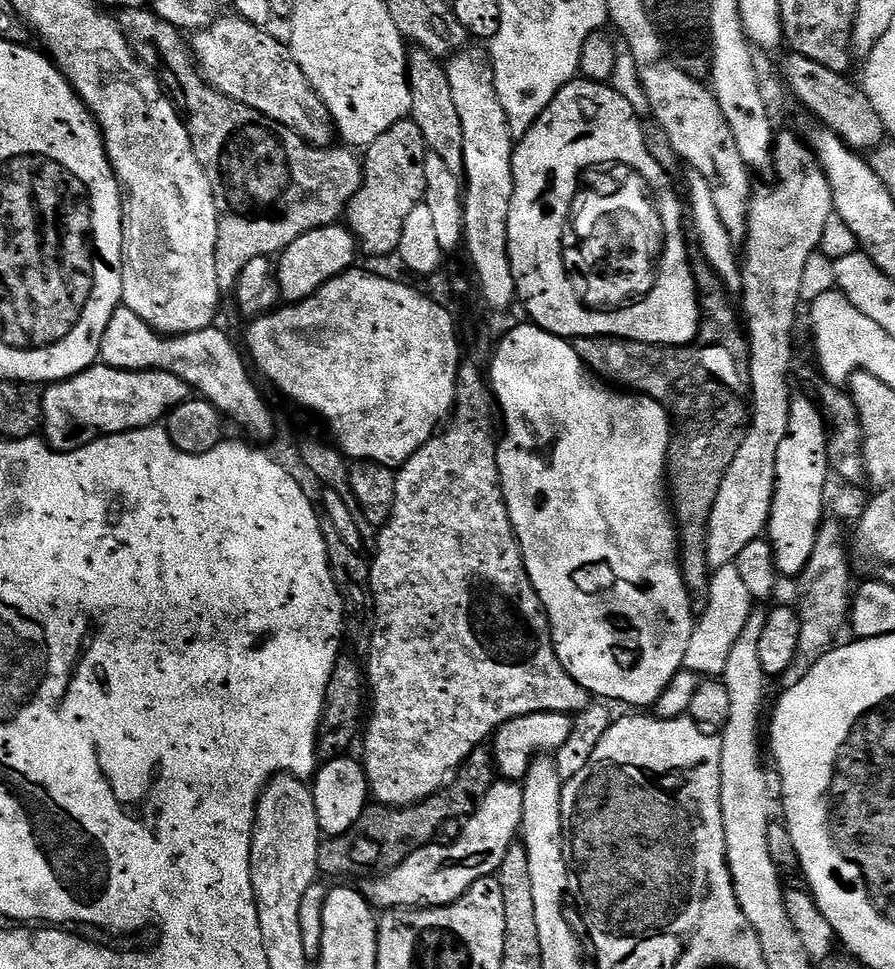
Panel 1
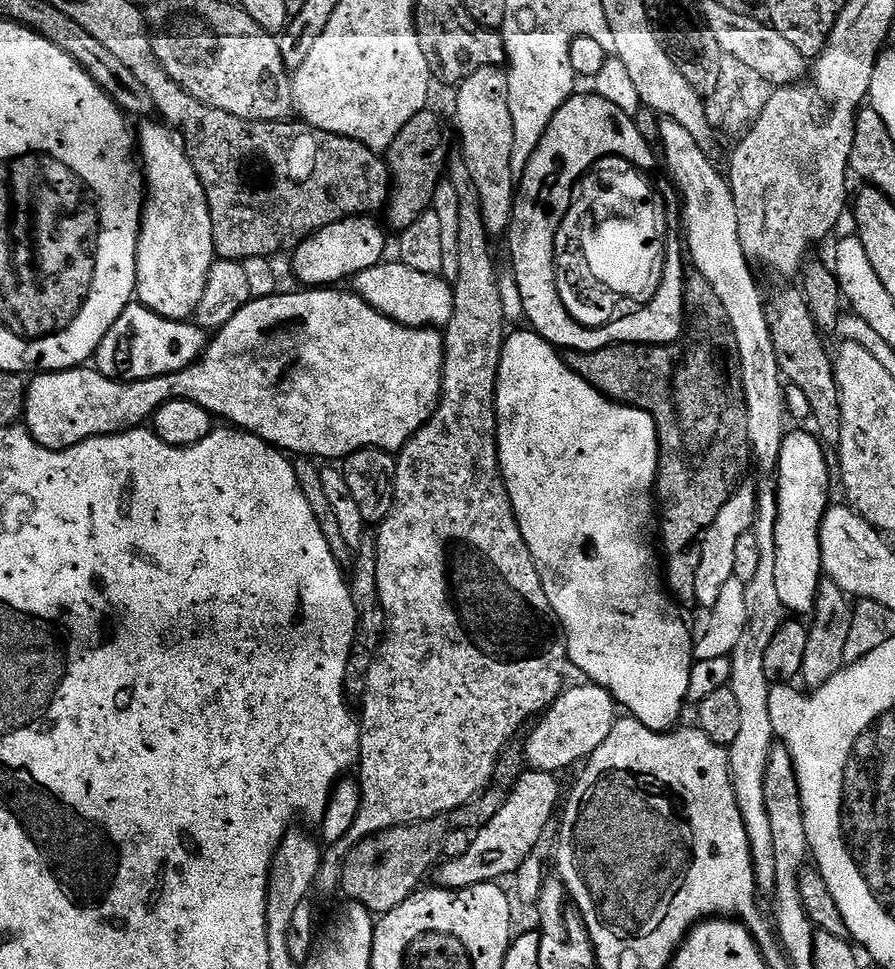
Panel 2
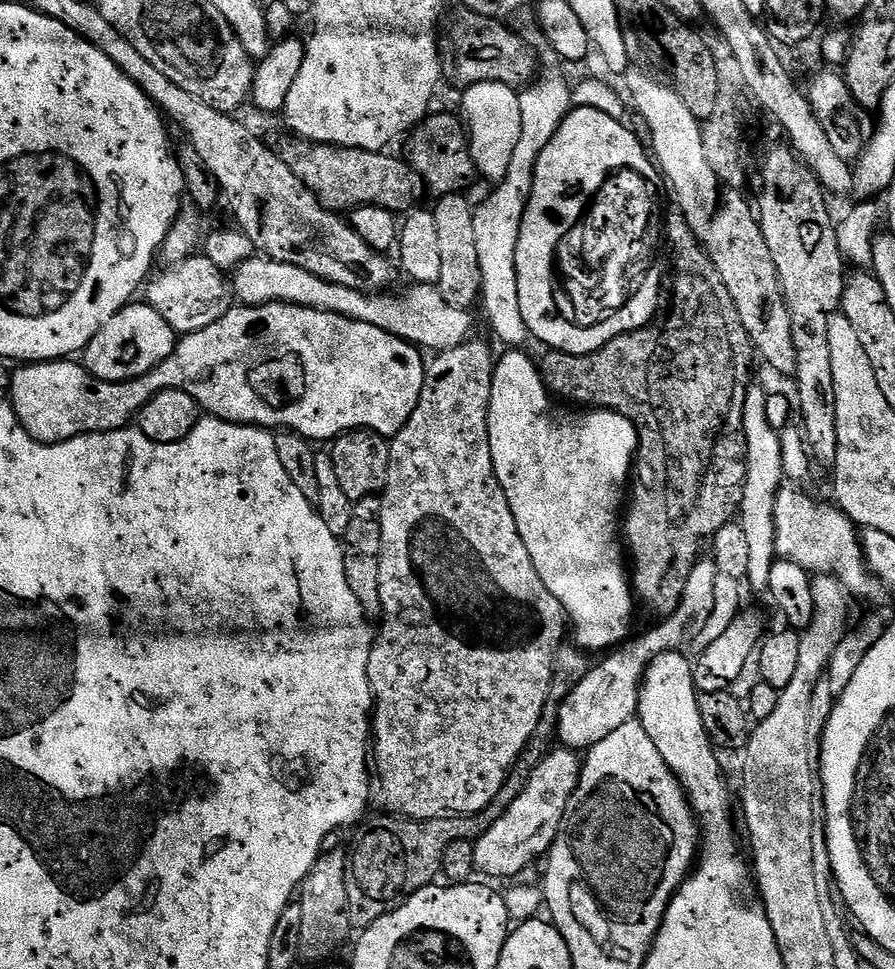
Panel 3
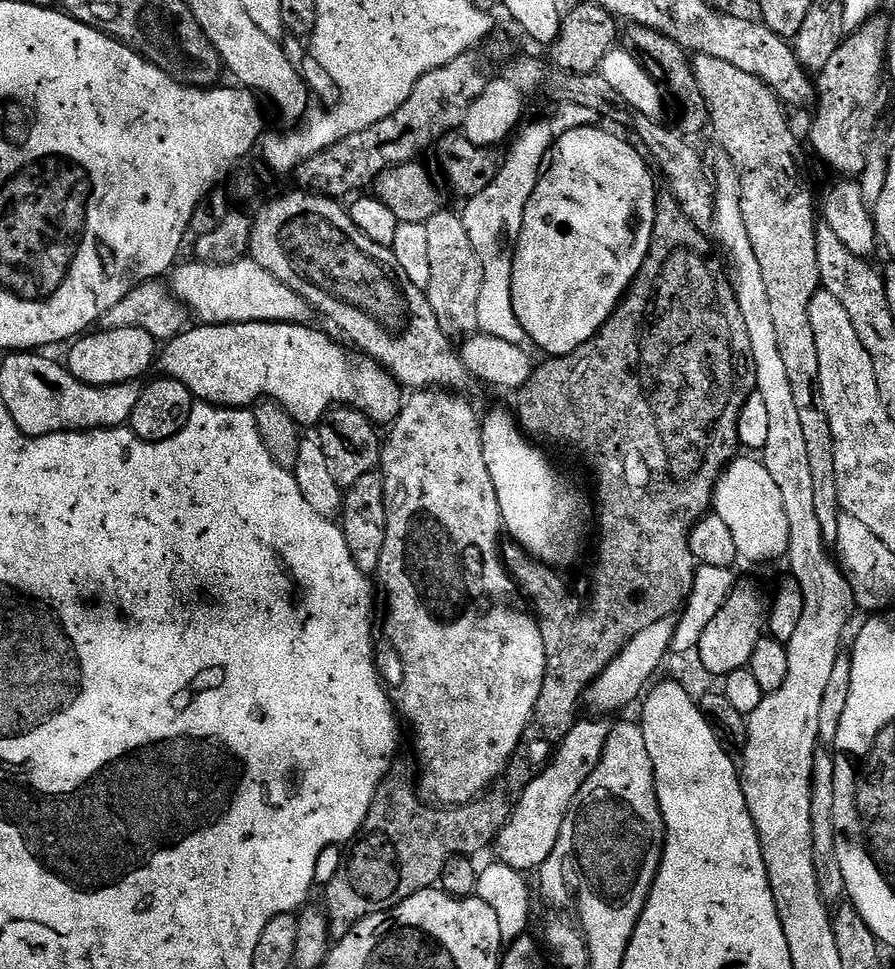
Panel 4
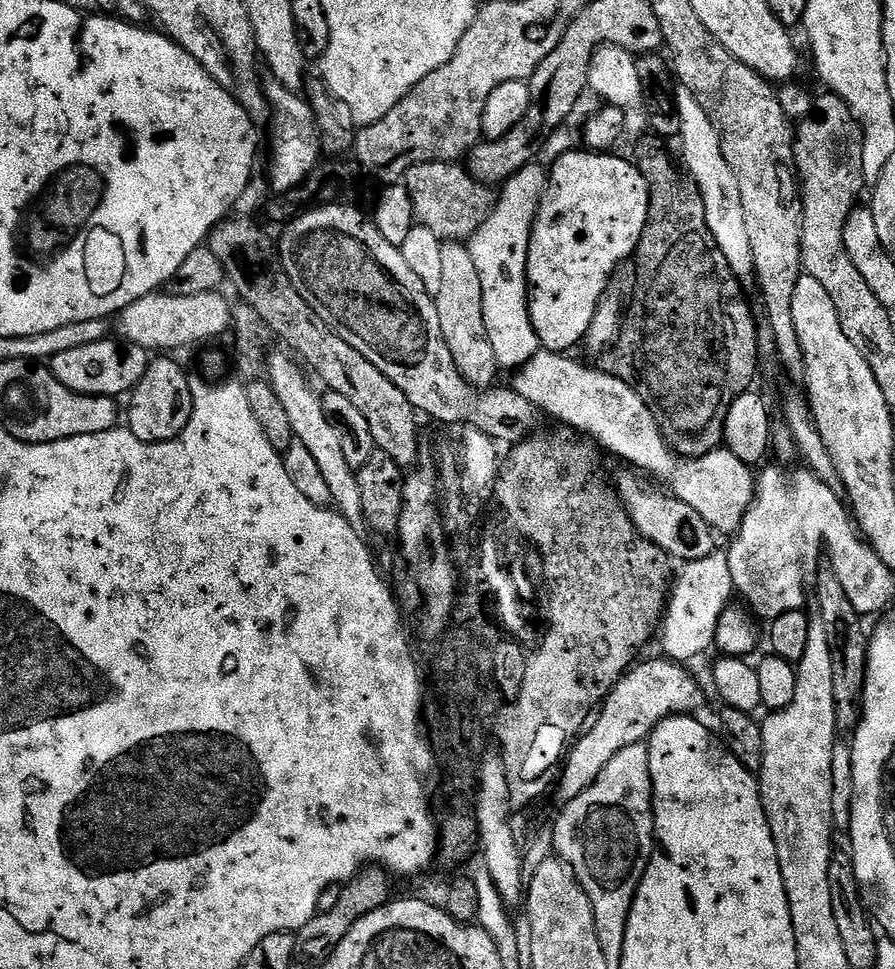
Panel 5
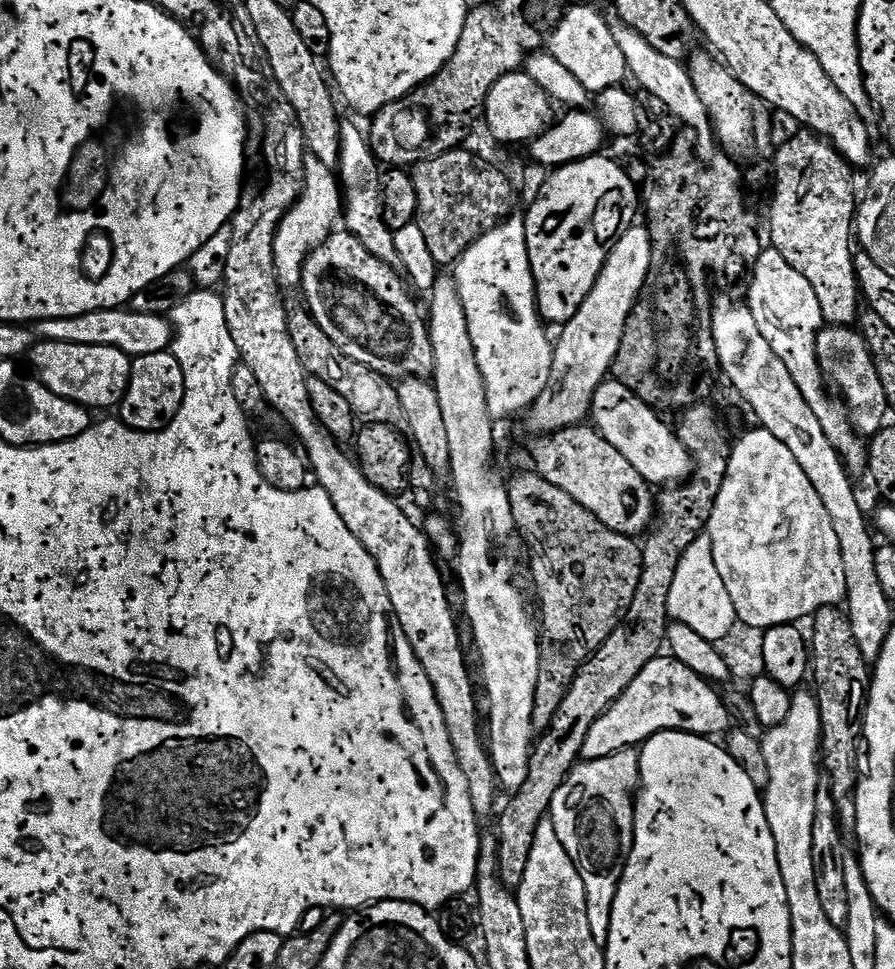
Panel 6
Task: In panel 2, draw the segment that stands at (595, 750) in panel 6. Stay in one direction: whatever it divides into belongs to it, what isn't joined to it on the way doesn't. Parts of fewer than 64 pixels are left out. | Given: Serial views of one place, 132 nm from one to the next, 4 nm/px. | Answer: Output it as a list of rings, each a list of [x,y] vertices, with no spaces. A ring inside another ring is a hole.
[[[525,770],[519,782],[513,786],[504,805],[494,814],[490,823],[485,824],[473,835],[470,850],[462,858],[444,860],[439,865],[439,883],[445,888],[469,888],[475,884],[499,881],[499,876],[511,877],[522,866],[523,859],[534,849],[546,824],[557,815],[562,800],[560,784],[550,772]]]

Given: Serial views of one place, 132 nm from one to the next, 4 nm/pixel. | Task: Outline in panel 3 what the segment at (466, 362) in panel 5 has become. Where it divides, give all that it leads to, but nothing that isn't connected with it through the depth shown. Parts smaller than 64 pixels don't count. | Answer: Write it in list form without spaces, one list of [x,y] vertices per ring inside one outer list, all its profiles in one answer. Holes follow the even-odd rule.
[[[467,195],[441,196],[435,201],[436,208],[432,212],[434,222],[438,226],[438,251],[442,257],[442,274],[438,285],[442,298],[455,308],[473,307],[472,303],[480,300],[482,290],[482,270],[478,266],[478,242],[474,239],[474,204],[467,200]]]

